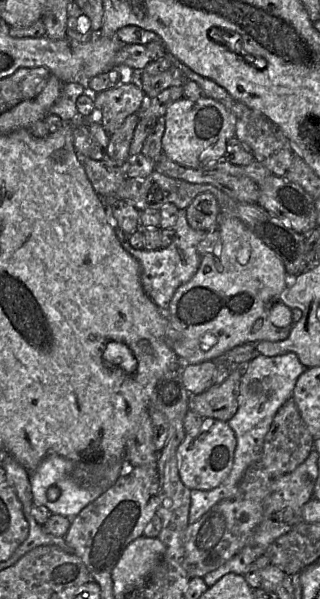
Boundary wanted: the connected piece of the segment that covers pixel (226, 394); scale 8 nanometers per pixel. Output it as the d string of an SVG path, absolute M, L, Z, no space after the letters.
M242 366L230 367L229 376L221 384L212 385L201 394L189 395L189 411L228 422L238 408L242 373Z

